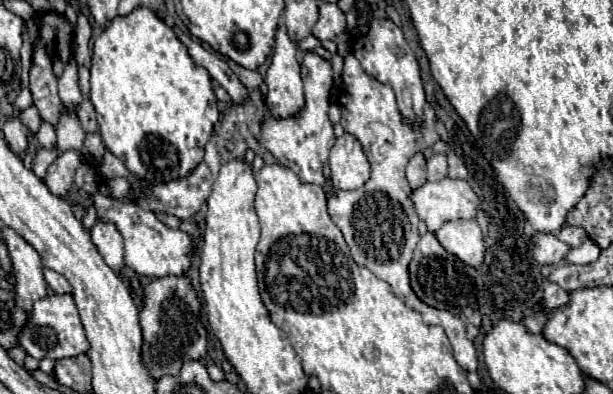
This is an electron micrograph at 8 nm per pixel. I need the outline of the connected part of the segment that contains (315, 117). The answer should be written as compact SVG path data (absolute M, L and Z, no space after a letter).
M306 52L302 58L302 80L306 92L306 104L298 116L279 119L269 116L262 121L260 127L260 142L278 158L280 164L290 168L302 182L310 184L324 184L322 164L328 160L328 152L334 146L336 138L332 132L332 122L328 120L328 100L334 82L334 72L330 60Z

